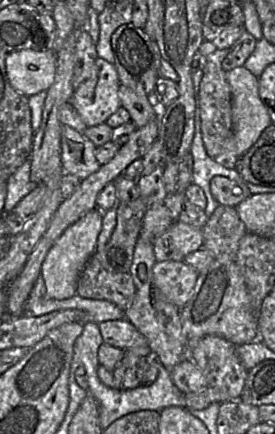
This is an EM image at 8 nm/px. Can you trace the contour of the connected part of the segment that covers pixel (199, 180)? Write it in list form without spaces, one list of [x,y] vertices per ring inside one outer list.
[[[204,71],[191,73],[193,89],[195,94],[196,109],[195,109],[195,135],[192,142],[190,156],[193,161],[192,180],[193,183],[199,186],[207,199],[205,214],[209,217],[220,205],[213,197],[210,189],[210,182],[216,176],[223,176],[232,181],[244,182],[241,175],[235,169],[226,169],[222,165],[215,162],[206,152],[201,131],[201,118],[199,107],[199,87]]]

